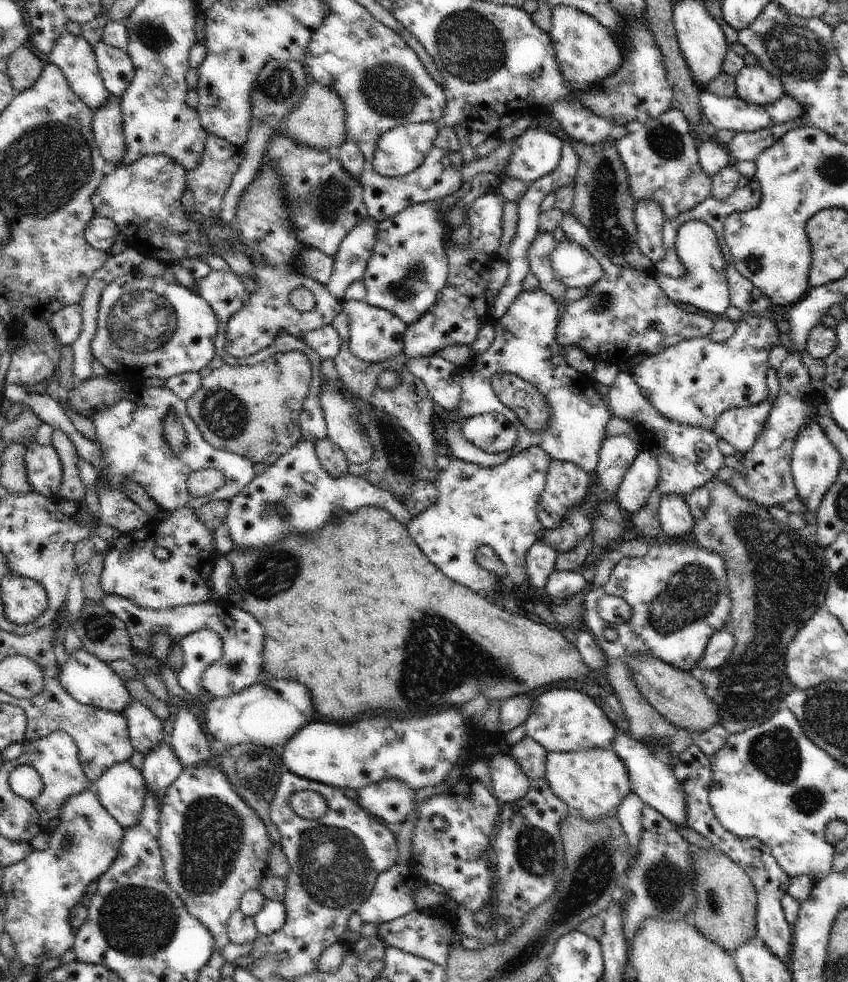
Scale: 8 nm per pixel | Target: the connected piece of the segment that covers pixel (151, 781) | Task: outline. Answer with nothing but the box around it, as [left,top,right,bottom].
[141,741,183,800]

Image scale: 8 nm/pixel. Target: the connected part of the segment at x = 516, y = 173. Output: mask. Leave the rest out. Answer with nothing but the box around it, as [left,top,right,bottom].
[501,127,564,184]

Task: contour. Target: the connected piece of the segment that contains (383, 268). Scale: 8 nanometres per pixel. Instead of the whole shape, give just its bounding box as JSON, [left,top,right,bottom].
[361,199,449,326]

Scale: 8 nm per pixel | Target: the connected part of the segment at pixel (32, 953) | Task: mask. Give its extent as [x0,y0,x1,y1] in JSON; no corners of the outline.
[2,786,124,966]

